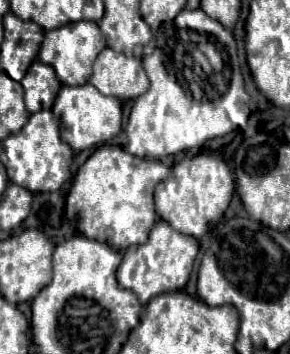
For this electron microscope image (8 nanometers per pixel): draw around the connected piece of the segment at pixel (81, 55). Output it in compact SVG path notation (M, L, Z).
M78 21L68 23L60 29L52 29L44 33L42 49L40 49L40 61L46 65L52 65L58 79L64 85L84 85L92 73L92 63L98 57L98 53L106 47L106 41L94 21Z

